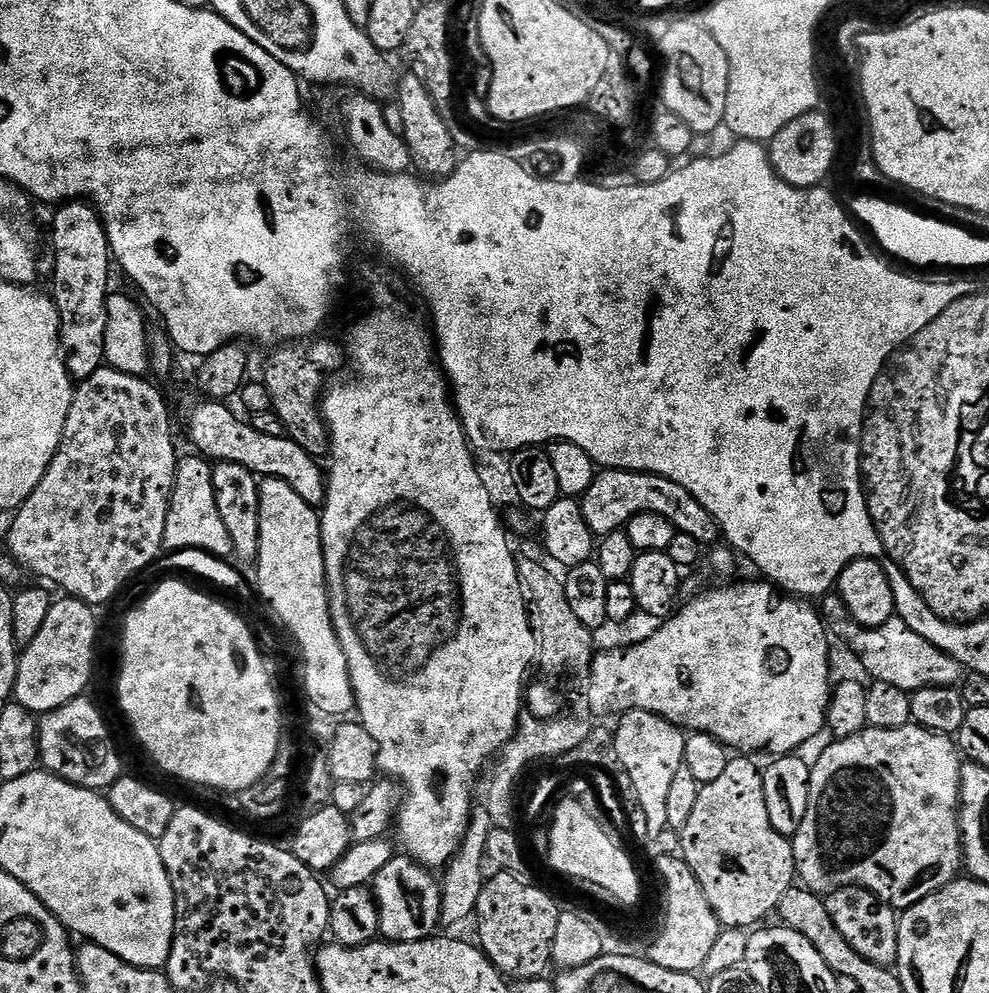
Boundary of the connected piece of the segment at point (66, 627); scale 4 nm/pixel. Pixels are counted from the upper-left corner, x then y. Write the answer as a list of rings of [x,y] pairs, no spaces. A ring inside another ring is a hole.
[[[60,598],[53,603],[50,614],[46,614],[46,622],[42,622],[42,630],[38,630],[38,638],[30,642],[19,653],[16,666],[15,703],[26,710],[43,714],[50,710],[58,710],[58,706],[66,706],[66,702],[77,700],[85,695],[88,683],[92,680],[92,659],[96,656],[96,616],[91,607],[83,600]]]

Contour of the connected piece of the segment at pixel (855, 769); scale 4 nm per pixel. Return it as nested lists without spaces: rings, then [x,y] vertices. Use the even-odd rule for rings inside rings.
[[[907,724],[905,728],[886,730],[871,726],[864,731],[854,734],[845,740],[833,739],[832,745],[825,750],[811,765],[811,800],[802,826],[792,837],[793,852],[797,875],[801,883],[817,894],[830,894],[845,886],[869,888],[878,898],[882,898],[891,908],[903,910],[922,902],[930,894],[957,879],[962,872],[964,849],[960,838],[960,769],[962,756],[958,751],[958,744],[951,736],[941,736],[938,732],[931,732],[920,727],[919,724]]]

